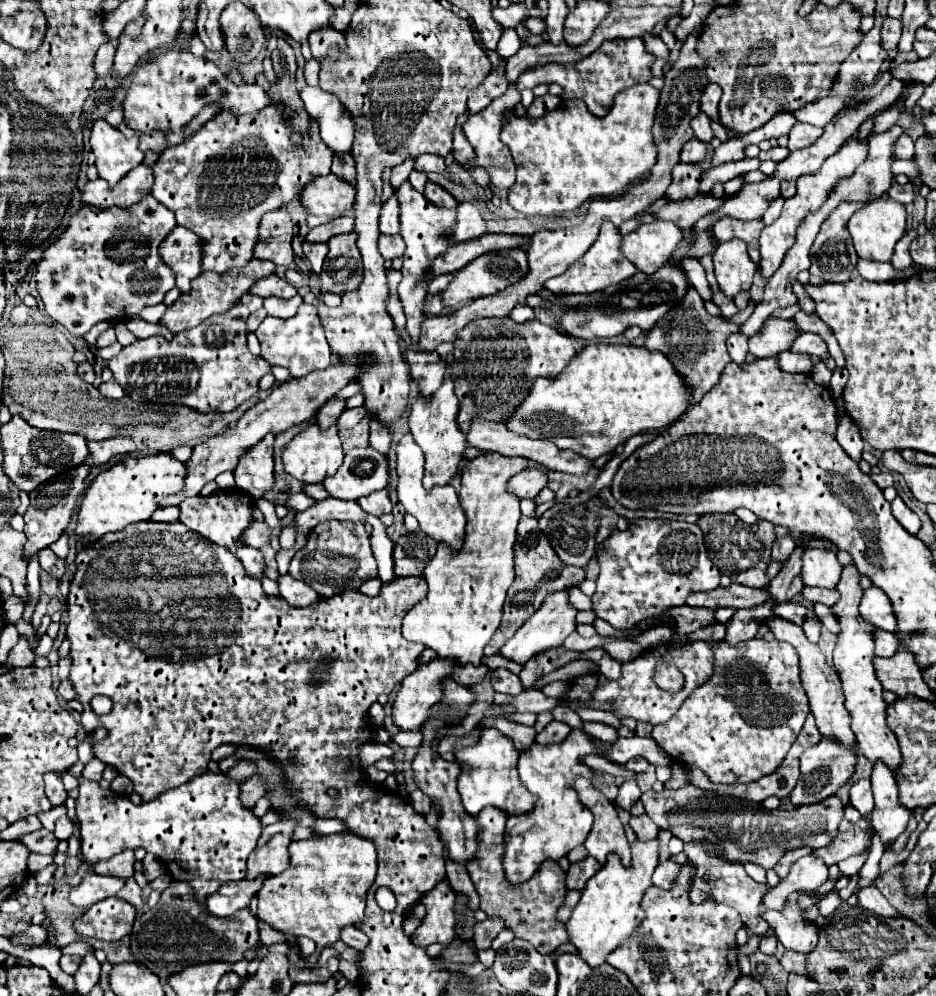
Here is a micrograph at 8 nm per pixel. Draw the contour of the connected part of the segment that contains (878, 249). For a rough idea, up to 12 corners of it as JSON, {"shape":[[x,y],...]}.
{"shape":[[889,196],[847,224],[859,258],[889,262],[907,232],[905,208]]}

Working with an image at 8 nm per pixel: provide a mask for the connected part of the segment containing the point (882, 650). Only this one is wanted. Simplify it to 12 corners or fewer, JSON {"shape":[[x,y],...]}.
{"shape":[[877,630],[877,656],[891,658],[899,638]]}

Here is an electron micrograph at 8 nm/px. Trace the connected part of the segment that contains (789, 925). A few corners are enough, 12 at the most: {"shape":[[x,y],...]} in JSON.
{"shape":[[793,902],[763,918],[787,950],[807,954],[817,926]]}

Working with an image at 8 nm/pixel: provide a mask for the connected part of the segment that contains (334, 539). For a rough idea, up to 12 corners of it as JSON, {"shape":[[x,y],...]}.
{"shape":[[325,520],[289,574],[329,598],[377,578],[363,524]]}

